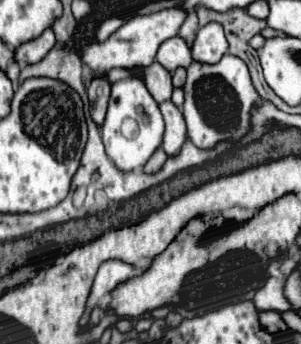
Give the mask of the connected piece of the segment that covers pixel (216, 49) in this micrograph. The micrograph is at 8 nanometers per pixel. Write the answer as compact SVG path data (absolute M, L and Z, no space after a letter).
M210 22L202 26L196 34L192 56L196 62L204 64L216 64L228 50L228 42L224 36L224 28L218 22Z

